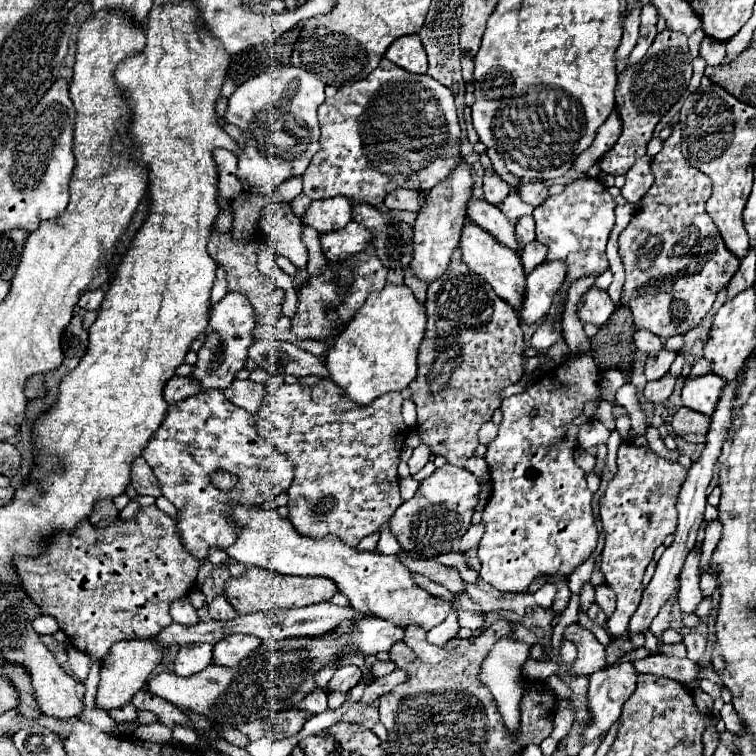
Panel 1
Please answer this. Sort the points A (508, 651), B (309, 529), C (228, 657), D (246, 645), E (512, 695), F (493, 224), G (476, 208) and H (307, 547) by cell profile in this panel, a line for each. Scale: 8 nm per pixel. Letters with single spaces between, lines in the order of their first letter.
A E
B
C D
F G
H

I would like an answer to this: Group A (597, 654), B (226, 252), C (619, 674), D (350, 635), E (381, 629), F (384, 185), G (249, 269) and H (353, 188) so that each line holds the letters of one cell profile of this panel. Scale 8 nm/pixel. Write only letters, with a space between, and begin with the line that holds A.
A
B G
C
D E
F H

